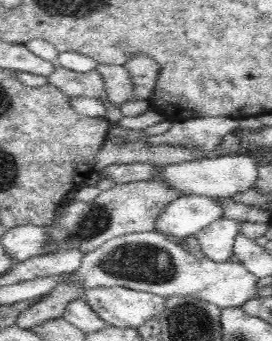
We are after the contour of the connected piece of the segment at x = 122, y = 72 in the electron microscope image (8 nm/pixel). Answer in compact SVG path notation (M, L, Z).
M98 64L95 68L104 78L109 97L108 102L114 106L120 106L131 101L131 97L135 95L135 89L132 88L134 84L130 80L130 74L125 65Z

